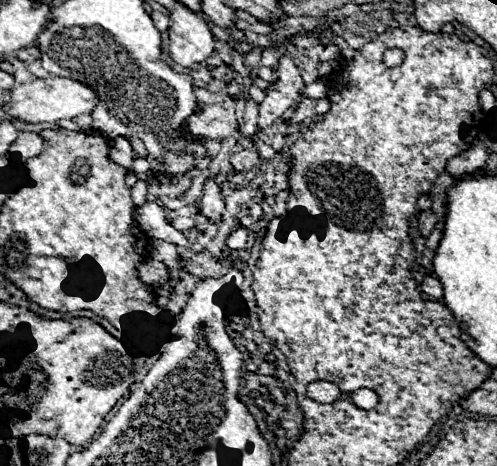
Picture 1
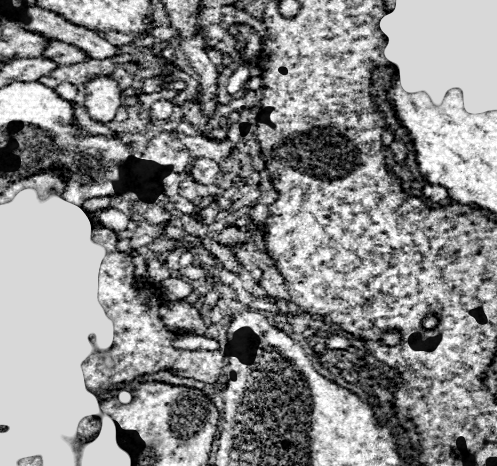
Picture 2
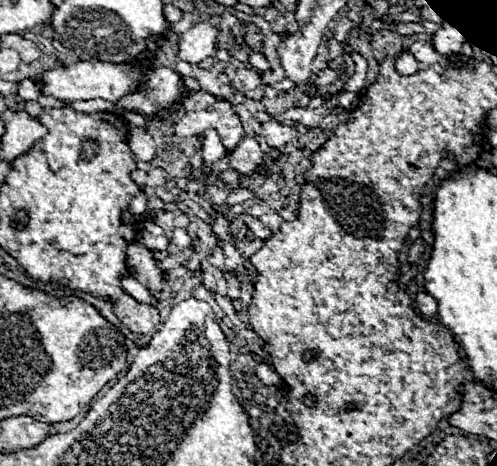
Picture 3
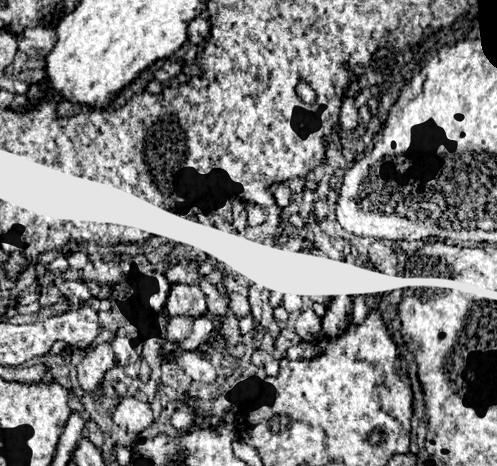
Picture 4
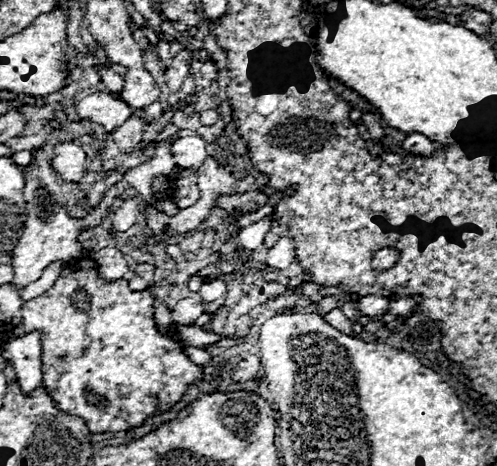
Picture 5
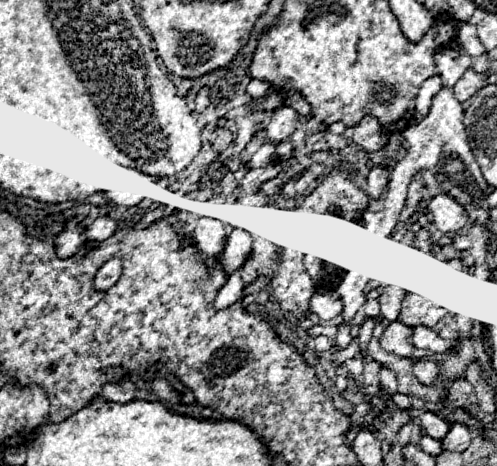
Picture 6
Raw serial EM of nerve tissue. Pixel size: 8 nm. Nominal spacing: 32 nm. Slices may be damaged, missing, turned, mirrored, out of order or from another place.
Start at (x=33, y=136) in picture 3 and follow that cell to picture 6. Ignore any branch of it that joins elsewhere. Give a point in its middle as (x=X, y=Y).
(x=414, y=20)

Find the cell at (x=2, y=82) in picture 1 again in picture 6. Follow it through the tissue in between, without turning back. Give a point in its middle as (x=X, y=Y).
(x=489, y=31)

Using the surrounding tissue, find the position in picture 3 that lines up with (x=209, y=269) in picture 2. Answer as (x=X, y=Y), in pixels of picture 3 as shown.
(x=196, y=241)

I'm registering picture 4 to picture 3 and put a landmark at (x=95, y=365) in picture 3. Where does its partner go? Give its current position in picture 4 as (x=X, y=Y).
(x=449, y=265)

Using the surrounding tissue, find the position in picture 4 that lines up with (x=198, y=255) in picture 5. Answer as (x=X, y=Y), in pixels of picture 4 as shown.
(x=256, y=305)

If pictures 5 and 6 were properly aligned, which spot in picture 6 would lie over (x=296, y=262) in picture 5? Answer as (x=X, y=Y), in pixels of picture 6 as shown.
(x=192, y=229)

